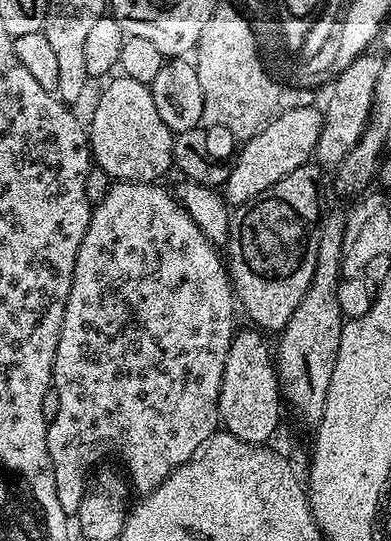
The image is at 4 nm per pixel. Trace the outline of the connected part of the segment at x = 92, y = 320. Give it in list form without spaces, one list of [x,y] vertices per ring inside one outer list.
[[[116,180],[109,187],[105,199],[101,199],[101,203],[93,206],[85,239],[81,239],[81,247],[77,251],[77,263],[73,267],[69,299],[65,303],[65,319],[61,323],[57,355],[51,372],[53,392],[59,401],[57,419],[49,422],[47,427],[49,459],[53,463],[53,479],[57,479],[57,500],[61,502],[61,507],[68,515],[77,513],[84,484],[93,467],[103,461],[102,457],[107,457],[110,453],[120,457],[127,464],[126,472],[129,474],[134,492],[146,495],[152,493],[174,469],[184,465],[197,451],[197,447],[201,447],[205,439],[212,437],[221,425],[219,420],[221,379],[225,375],[225,359],[229,355],[231,341],[237,332],[235,290],[231,287],[231,279],[220,250],[212,245],[209,239],[205,239],[201,227],[197,227],[197,223],[189,219],[178,196],[172,190],[170,193],[161,186],[162,184],[149,181]]]

